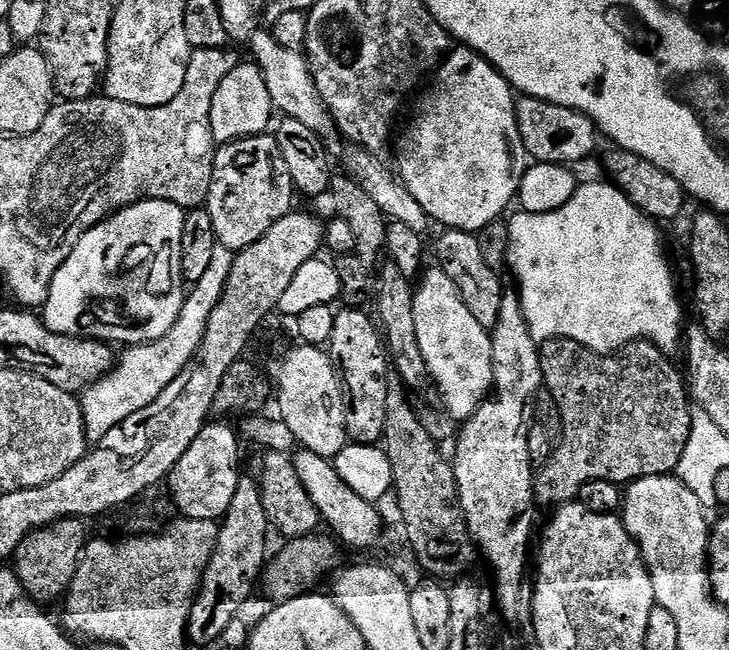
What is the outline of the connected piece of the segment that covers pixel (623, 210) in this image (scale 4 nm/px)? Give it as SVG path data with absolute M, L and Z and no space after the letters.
M612 182L606 184L581 183L576 193L564 206L552 213L528 213L523 210L517 211L517 216L510 220L511 240L509 242L507 263L511 271L516 271L518 291L520 293L520 305L524 311L524 317L528 323L530 334L538 342L553 340L554 338L566 338L579 344L584 344L595 352L617 352L624 345L635 340L649 340L658 350L669 354L675 354L682 348L682 329L684 324L684 312L680 309L680 300L676 297L676 280L672 277L672 268L664 257L664 248L660 245L660 232L655 223L644 215L628 200L624 194Z

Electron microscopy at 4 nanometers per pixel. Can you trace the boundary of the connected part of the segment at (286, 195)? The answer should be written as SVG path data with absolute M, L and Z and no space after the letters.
M275 135L250 136L215 149L206 209L213 220L219 247L228 248L235 254L246 246L254 246L274 222L293 211L292 196L290 170Z

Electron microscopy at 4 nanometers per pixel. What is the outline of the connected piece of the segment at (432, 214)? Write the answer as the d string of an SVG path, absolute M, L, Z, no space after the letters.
M456 46L445 56L443 64L436 69L434 73L436 81L432 84L432 89L424 96L424 101L420 104L420 113L416 116L416 121L404 132L404 137L400 140L400 145L396 148L396 166L398 179L404 188L414 196L414 201L422 206L427 216L432 222L444 224L445 229L457 228L463 232L478 233L487 226L488 223L499 221L507 210L508 203L517 199L517 192L520 189L520 180L522 175L522 165L520 166L520 156L525 155L524 143L520 141L518 134L518 122L516 121L516 101L514 89L508 83L508 79L495 68L495 66L486 58L479 56L473 48Z

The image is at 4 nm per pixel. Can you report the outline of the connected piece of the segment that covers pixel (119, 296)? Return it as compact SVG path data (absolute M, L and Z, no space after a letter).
M143 200L137 204L132 204L128 208L123 208L120 212L114 213L113 216L108 217L101 224L90 229L78 242L78 246L74 246L70 258L66 258L66 262L62 262L58 274L54 274L54 282L48 291L48 301L46 301L42 309L42 319L45 326L51 332L57 332L63 336L83 336L90 340L103 340L113 346L149 344L158 338L162 338L162 334L166 334L178 322L186 295L186 281L183 268L184 254L182 252L185 215L185 209L180 208L174 202Z

